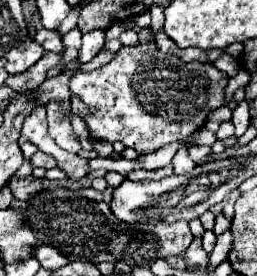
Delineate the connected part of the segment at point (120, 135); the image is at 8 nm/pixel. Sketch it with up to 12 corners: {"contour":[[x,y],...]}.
{"contour":[[151,27],[71,93],[97,141],[147,155],[223,105],[227,73]]}

